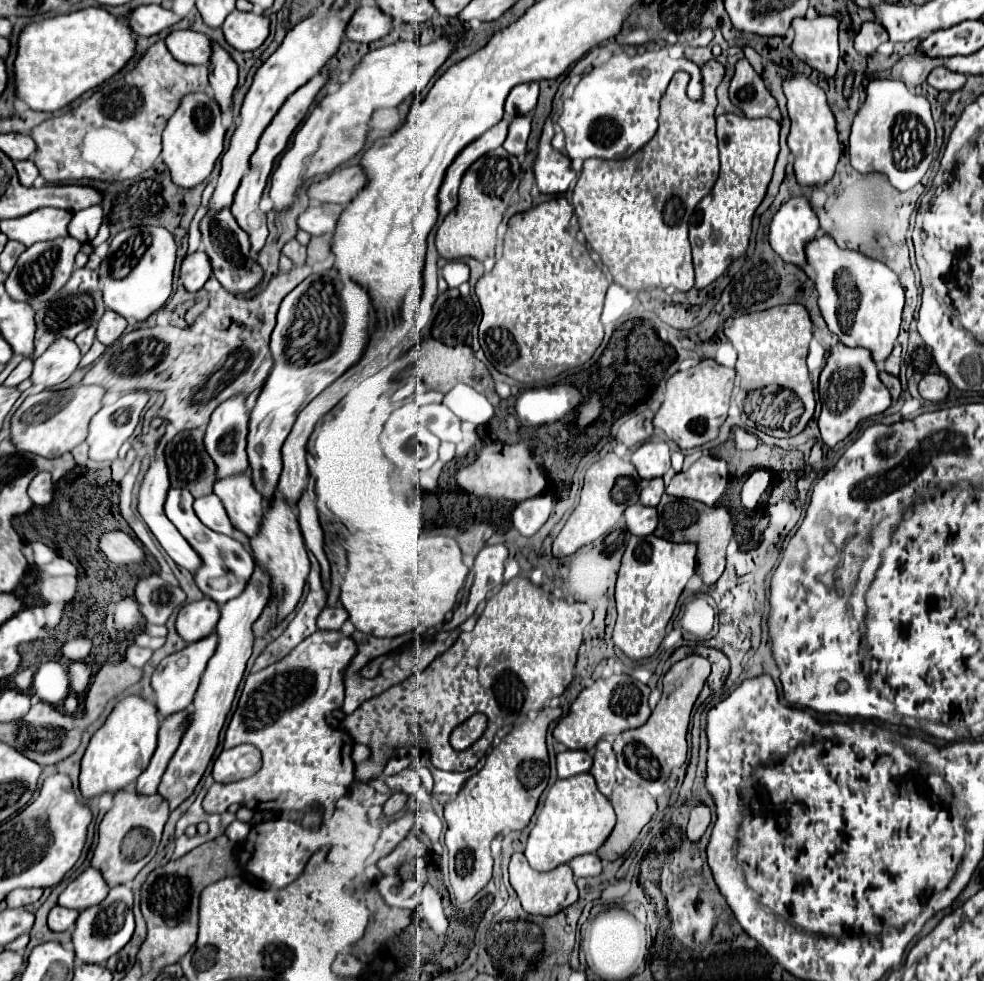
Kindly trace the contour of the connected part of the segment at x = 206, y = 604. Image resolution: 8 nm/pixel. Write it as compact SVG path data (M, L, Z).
M211 598L185 604L177 616L177 632L185 642L197 642L215 632L221 618L221 608Z

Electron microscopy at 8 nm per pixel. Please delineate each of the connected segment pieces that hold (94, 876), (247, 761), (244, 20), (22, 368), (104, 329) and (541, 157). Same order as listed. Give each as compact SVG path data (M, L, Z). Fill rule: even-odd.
M87 868L81 876L77 876L59 896L59 906L73 908L73 910L85 910L91 906L101 904L109 892L107 882L101 878L101 874L93 868Z
M241 744L231 750L223 750L213 764L215 782L235 782L249 778L261 768L261 752L251 744Z
M231 12L223 22L225 40L241 52L257 50L269 36L269 16L259 16L253 12Z
M29 360L21 362L21 364L9 374L9 378L5 380L5 386L19 386L23 380L27 380L27 378L31 376L31 370L33 370L33 362L29 362Z
M107 310L103 314L103 318L99 320L99 326L97 326L97 340L103 344L103 346L111 346L115 340L119 340L123 336L127 328L127 322L125 318L121 318L119 314Z
M547 120L541 132L533 172L541 194L563 194L569 188L569 184L577 178L577 174L571 168L571 160L565 154L551 148L551 138L553 124L551 120Z

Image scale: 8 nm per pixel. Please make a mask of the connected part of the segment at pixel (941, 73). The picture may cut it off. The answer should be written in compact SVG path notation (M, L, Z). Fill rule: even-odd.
M937 66L929 72L927 76L927 84L931 84L937 90L947 90L947 92L955 92L965 84L965 74L959 72L951 72L945 66Z

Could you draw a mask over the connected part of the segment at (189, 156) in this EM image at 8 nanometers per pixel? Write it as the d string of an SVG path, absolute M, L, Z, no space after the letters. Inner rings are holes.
M189 94L189 98L183 98L181 108L177 108L163 130L161 160L167 164L173 184L187 190L199 186L213 172L215 162L223 152L223 138L225 126L221 122L219 106L213 102L211 94Z

